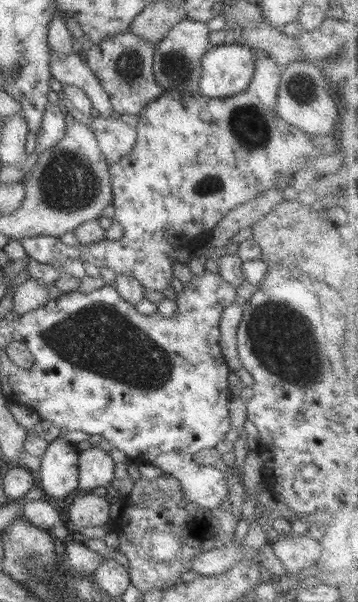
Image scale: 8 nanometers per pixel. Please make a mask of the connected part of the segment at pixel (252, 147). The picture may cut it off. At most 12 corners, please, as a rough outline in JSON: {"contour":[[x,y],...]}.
{"contour":[[252,49],[235,96],[162,94],[108,165],[123,236],[67,259],[173,279],[176,250],[332,147],[275,113],[282,67]]}

